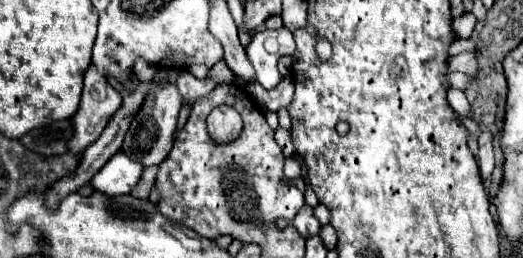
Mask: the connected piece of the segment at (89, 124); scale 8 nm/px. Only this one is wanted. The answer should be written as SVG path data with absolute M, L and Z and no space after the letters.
M90 66L84 76L80 110L74 114L74 138L70 138L68 152L82 154L102 134L120 104L122 96Z

